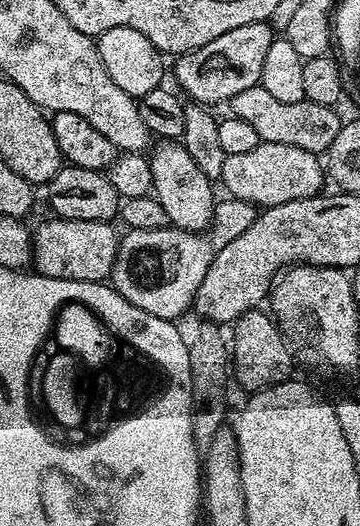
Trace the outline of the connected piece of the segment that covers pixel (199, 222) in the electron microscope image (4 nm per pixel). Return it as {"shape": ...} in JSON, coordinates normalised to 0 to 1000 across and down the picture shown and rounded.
{"shape":[[[447,266],[439,276],[436,283],[428,279],[411,291],[425,338],[422,371],[433,373],[453,399],[464,399],[478,432],[550,445],[567,443],[592,424],[594,344],[581,342],[575,331],[561,327],[503,270]]]}

